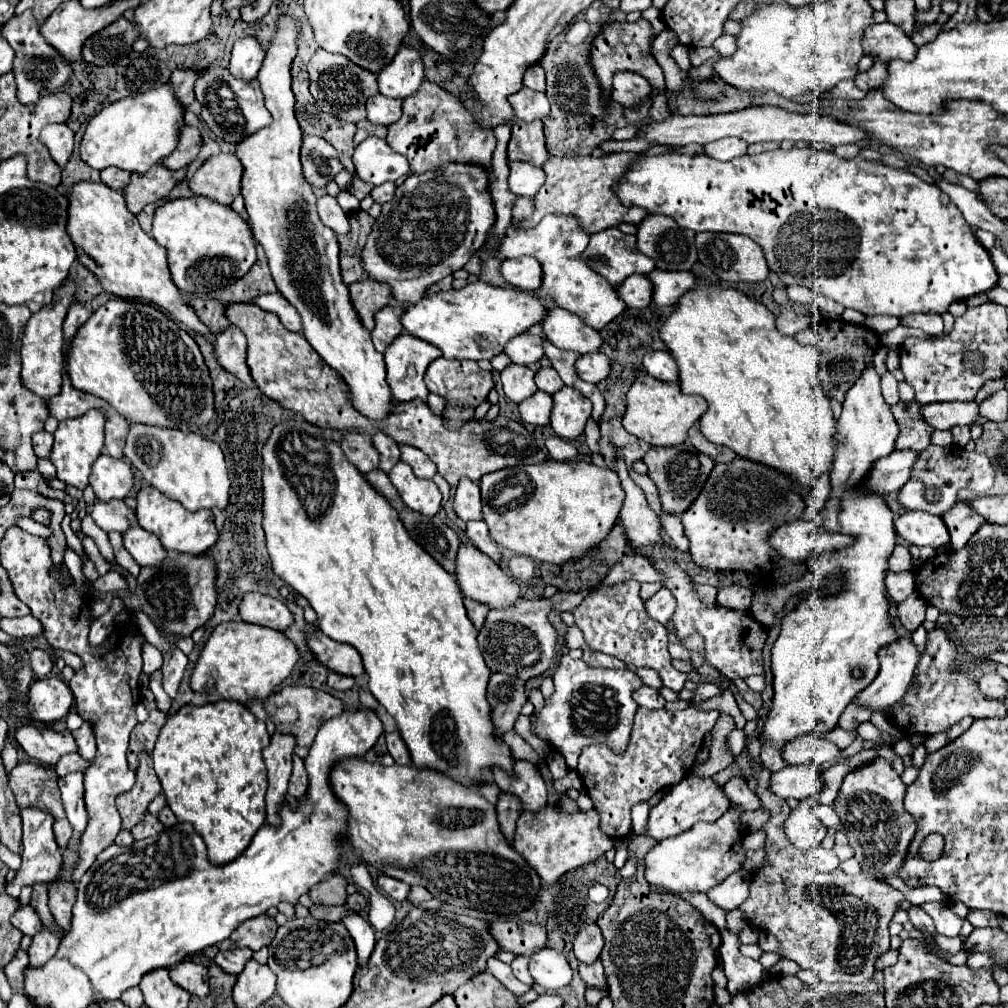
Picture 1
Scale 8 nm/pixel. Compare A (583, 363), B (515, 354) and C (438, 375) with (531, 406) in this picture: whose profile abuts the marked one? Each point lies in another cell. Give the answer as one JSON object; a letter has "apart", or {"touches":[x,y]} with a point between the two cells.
{"A":"apart","B":"apart","C":"apart"}

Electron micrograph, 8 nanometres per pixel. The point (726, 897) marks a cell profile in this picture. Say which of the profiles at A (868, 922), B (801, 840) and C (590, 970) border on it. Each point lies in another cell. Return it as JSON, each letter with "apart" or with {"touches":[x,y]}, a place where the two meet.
{"A":{"touches":[748,891]},"B":"apart","C":"apart"}

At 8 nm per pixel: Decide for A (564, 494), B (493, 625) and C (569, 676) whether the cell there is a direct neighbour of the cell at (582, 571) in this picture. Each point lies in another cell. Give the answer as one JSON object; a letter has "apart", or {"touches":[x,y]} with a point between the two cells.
{"A":{"touches":[582,556]},"B":{"touches":[575,591]},"C":"apart"}

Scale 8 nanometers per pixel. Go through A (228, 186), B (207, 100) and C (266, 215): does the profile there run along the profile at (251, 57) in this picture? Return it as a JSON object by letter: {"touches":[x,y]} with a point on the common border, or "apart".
{"A":"apart","B":{"touches":[236,76]},"C":{"touches":[261,63]}}

